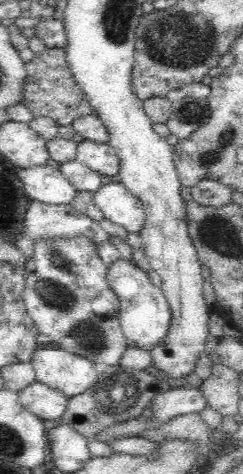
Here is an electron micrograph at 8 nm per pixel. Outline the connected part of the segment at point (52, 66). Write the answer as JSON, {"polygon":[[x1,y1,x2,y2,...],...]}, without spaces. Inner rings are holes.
{"polygon":[[45,48,40,53,34,54,32,60,25,63,25,70,26,77,21,102,34,116,50,117,59,126,66,126,70,125,74,118,95,114,86,94,73,78,62,48]]}

